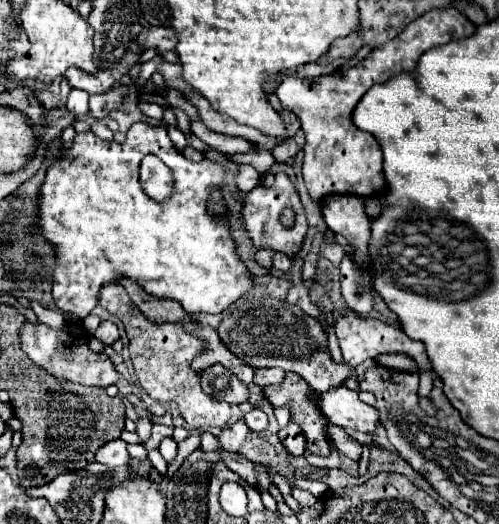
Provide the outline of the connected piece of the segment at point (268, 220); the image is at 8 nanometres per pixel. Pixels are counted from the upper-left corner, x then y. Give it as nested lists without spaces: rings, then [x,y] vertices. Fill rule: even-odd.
[[[279,172],[275,176],[275,184],[271,188],[257,184],[251,192],[245,194],[243,202],[245,202],[245,206],[243,206],[243,220],[245,220],[245,226],[249,230],[249,236],[251,236],[253,244],[257,248],[273,248],[273,250],[285,252],[287,256],[293,258],[299,252],[303,236],[307,232],[307,220],[305,220],[305,212],[303,212],[299,194],[293,188],[289,176],[285,172]],[[285,208],[291,208],[295,212],[295,224],[291,228],[281,224],[281,212]]]

